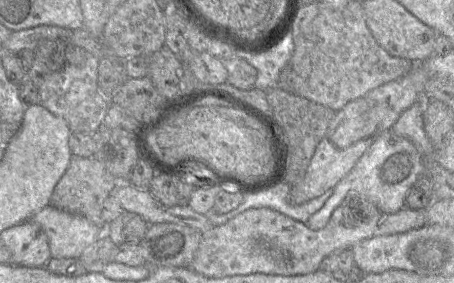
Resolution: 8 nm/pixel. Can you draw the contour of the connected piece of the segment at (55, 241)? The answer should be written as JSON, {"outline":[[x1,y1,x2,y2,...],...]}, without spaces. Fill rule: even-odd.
{"outline":[[51,205,36,212,29,220,45,232,52,258,79,258,105,229,81,215]]}

